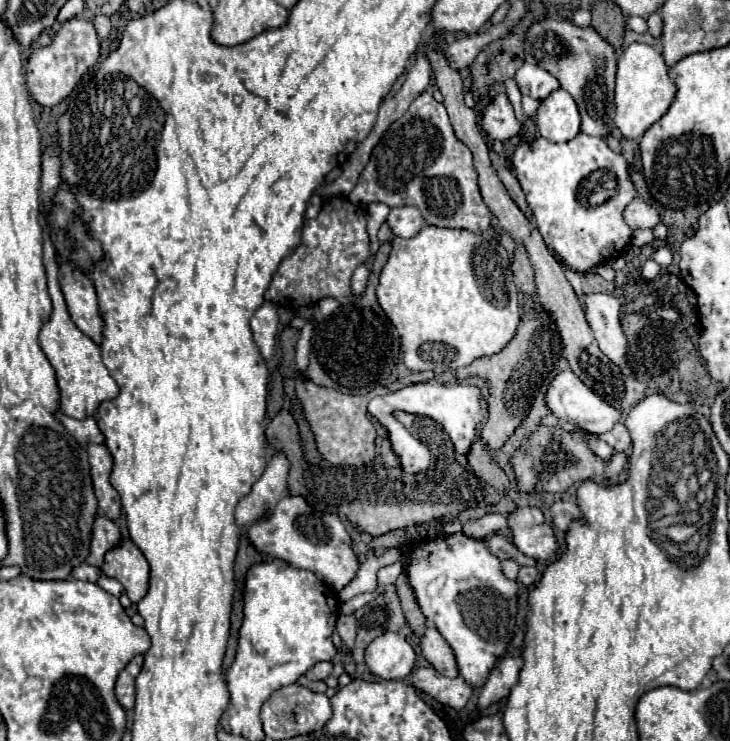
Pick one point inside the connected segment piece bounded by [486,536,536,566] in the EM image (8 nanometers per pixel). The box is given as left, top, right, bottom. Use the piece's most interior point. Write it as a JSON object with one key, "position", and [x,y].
{"position":[503,548]}

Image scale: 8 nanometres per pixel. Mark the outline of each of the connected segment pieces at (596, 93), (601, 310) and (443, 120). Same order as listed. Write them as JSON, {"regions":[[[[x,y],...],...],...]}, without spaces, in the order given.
{"regions":[[[[542,20],[542,22],[534,22],[524,36],[524,50],[528,60],[532,62],[532,58],[536,60],[536,64],[544,70],[548,70],[550,74],[554,74],[554,78],[560,82],[560,86],[570,92],[570,96],[576,100],[576,106],[580,110],[580,118],[582,118],[582,132],[596,136],[596,138],[606,138],[610,134],[614,134],[616,126],[612,122],[612,114],[614,114],[614,74],[616,74],[616,50],[604,40],[600,38],[600,34],[594,28],[576,28],[572,22],[568,20]]],[[[588,294],[586,320],[600,344],[600,350],[620,368],[630,368],[626,358],[626,336],[620,326],[622,296],[618,294]]],[[[422,92],[408,108],[408,112],[396,120],[380,138],[378,148],[374,148],[370,162],[366,164],[364,172],[360,174],[360,180],[356,188],[350,192],[352,204],[370,204],[370,202],[382,202],[386,206],[416,206],[420,214],[424,214],[426,224],[432,226],[446,226],[446,228],[464,228],[474,234],[482,234],[490,228],[490,222],[494,214],[488,210],[486,202],[482,200],[480,186],[478,186],[478,174],[474,168],[472,152],[464,142],[460,142],[448,122],[446,108],[438,104],[432,94]]]]}

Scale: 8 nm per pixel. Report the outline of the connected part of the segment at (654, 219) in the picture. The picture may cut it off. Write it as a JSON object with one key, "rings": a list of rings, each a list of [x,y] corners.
{"rings":[[[636,198],[626,206],[624,220],[632,230],[636,230],[636,228],[654,228],[656,224],[662,222],[662,216],[654,206],[644,202],[642,198]]]}

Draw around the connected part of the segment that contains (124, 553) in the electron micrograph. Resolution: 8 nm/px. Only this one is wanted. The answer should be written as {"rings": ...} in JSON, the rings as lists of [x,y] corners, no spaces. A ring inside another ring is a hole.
{"rings":[[[128,538],[122,540],[120,548],[114,548],[106,554],[102,572],[108,578],[116,578],[134,604],[148,594],[150,566],[142,552]]]}

